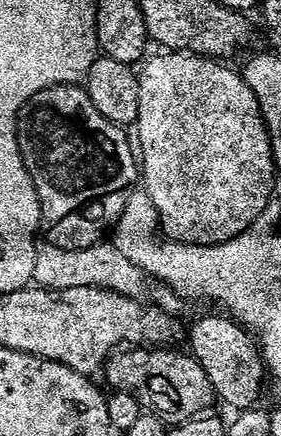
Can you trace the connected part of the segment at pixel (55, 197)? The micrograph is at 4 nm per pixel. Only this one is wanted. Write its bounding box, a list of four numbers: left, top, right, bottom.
[17,84,139,221]

